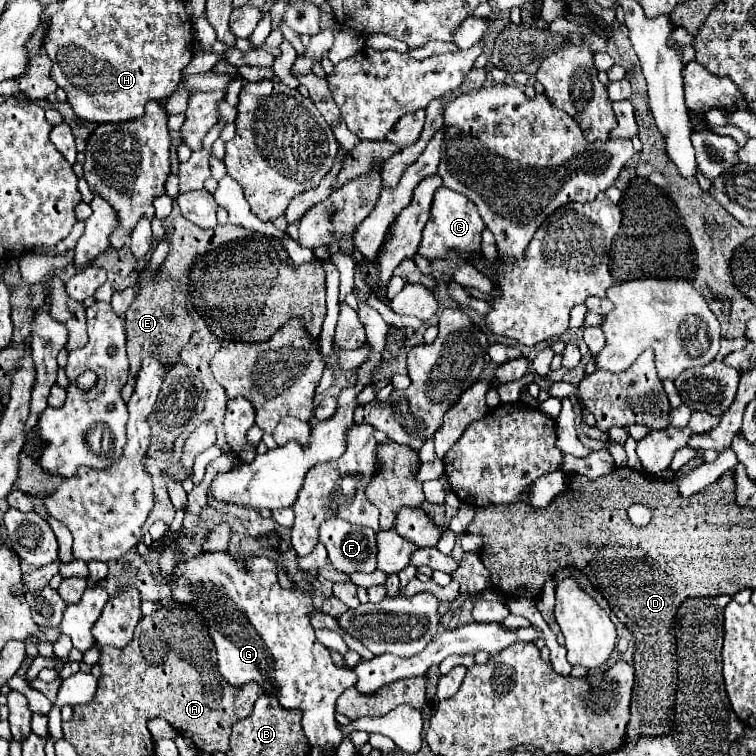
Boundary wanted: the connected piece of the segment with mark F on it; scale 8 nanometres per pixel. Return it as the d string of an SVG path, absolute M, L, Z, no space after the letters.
M331 518L321 524L321 542L329 552L331 564L339 572L373 572L377 558L375 532L365 526Z

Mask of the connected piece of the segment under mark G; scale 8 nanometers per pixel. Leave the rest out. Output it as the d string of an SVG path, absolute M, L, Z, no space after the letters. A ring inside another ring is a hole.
M205 552L177 566L175 578L171 580L171 598L173 602L191 606L201 616L217 654L217 670L231 686L237 688L247 682L257 682L267 694L277 694L283 708L303 714L301 726L311 746L323 750L337 748L345 734L337 728L335 702L347 688L357 684L357 674L351 668L335 666L329 650L315 638L311 626L311 614L315 610L311 592L299 586L281 588L275 570L275 562L267 556L247 556L243 562L243 558L237 560L229 552Z

